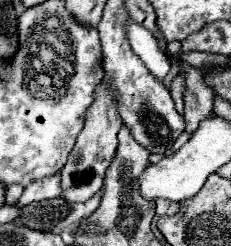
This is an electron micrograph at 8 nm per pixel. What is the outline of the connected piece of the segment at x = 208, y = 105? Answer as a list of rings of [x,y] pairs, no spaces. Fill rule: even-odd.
[[[182,62],[182,70],[188,72],[188,84],[192,84],[184,96],[186,112],[183,114],[185,132],[191,134],[200,126],[200,120],[206,120],[210,114],[214,114],[214,96],[208,92],[208,88],[204,88],[204,84],[200,84],[200,72],[194,66]]]

